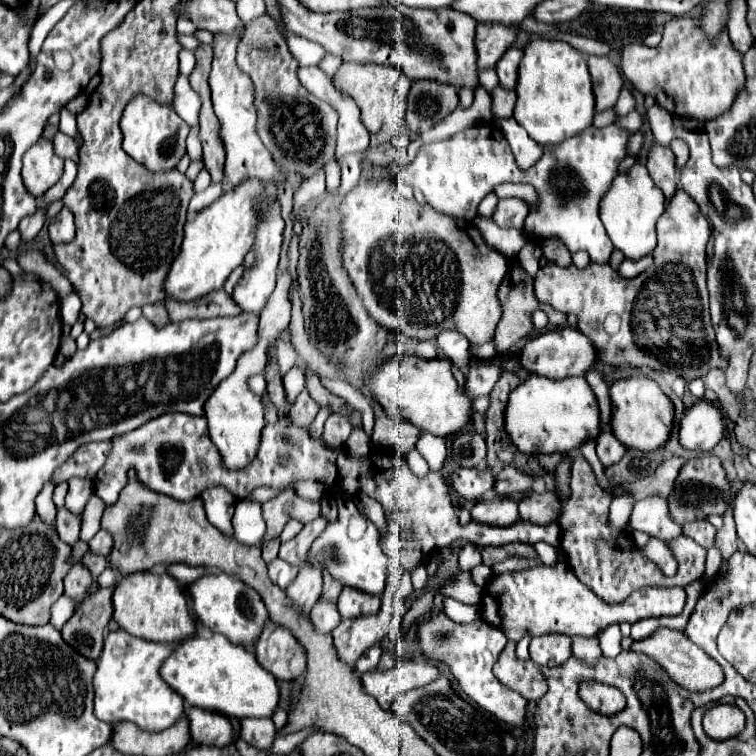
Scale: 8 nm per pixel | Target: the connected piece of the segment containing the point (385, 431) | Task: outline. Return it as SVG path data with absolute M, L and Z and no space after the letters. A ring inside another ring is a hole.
M383 413L379 419L375 419L371 441L381 447L391 445L397 453L407 455L415 447L417 435L419 435L419 429L409 421L393 419L387 413Z

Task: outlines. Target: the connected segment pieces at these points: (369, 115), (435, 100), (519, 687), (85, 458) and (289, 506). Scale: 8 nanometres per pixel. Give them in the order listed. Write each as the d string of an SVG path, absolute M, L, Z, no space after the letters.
M343 61L335 87L355 99L361 109L363 125L375 133L383 125L383 111L392 103L393 85L389 86L390 66Z
M413 81L407 95L407 127L413 133L429 131L459 107L457 87L437 81Z
M505 645L497 665L493 667L493 673L503 685L521 693L525 699L539 701L547 691L545 675L539 671L539 667L533 665L533 661L515 659L515 645Z
M101 441L101 443L85 443L81 445L67 461L57 469L53 475L55 483L69 481L71 477L83 477L83 479L93 479L97 471L103 467L105 457L111 451L111 441Z
M285 491L279 497L263 503L263 519L267 523L267 533L263 537L263 543L279 537L283 525L291 517L303 523L313 521L315 517L319 517L319 503L303 501L301 497L297 497L295 491Z

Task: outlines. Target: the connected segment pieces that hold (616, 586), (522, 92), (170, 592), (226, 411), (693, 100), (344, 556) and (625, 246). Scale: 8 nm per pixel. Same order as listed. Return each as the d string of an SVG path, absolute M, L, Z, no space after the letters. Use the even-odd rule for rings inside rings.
M575 451L571 467L571 497L557 521L561 527L559 551L573 573L601 599L607 603L621 603L641 587L685 587L687 583L703 577L707 549L685 535L679 535L667 543L673 557L679 561L679 575L663 577L657 565L643 555L635 541L629 539L625 531L615 529L609 523L609 503L611 497L597 485L589 461Z
M535 39L525 47L519 65L517 105L513 119L543 147L559 145L561 141L589 129L595 117L593 83L587 69L587 55L573 49L565 41Z
M143 571L121 577L113 593L113 607L113 619L121 625L121 629L135 637L157 643L177 643L191 639L199 627L199 621L191 611L181 585L165 571Z
M265 335L257 343L255 349L251 349L249 353L245 353L245 357L241 357L241 361L237 361L235 371L225 381L221 381L221 385L217 385L217 389L205 401L205 417L209 423L209 437L217 445L217 449L221 451L223 465L227 469L245 467L255 457L255 453L259 449L259 435L265 425L263 403L261 403L261 397L249 389L247 381L249 381L249 377L253 377L265 369L267 345L269 345L269 337Z
M673 17L665 25L659 47L627 45L621 57L621 71L643 95L653 95L671 115L699 121L711 121L729 111L747 81L743 53L733 47L727 29L709 39L697 17Z
M335 495L333 501L339 507L339 519L327 525L327 529L313 541L307 555L307 563L319 565L323 571L327 569L329 575L343 587L351 587L367 595L379 597L385 589L387 577L387 557L379 547L379 531L373 521L369 521L347 495Z
M635 163L627 173L619 173L613 179L609 191L601 199L599 211L601 211L601 221L607 229L607 235L613 241L613 247L623 251L627 259L641 259L649 255L657 245L655 225L665 211L665 195L649 177L647 167L641 163Z

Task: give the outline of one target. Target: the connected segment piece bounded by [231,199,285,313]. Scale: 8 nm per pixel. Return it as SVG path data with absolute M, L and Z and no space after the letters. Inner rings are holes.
M269 199L265 205L263 205L263 221L257 229L257 237L255 237L255 263L243 273L243 277L239 279L239 283L235 285L233 293L231 293L231 299L243 309L243 311L255 311L259 313L269 295L273 293L275 289L275 277L277 277L277 263L279 263L279 251L281 251L281 241L283 241L283 219L279 215L279 203L275 199Z

